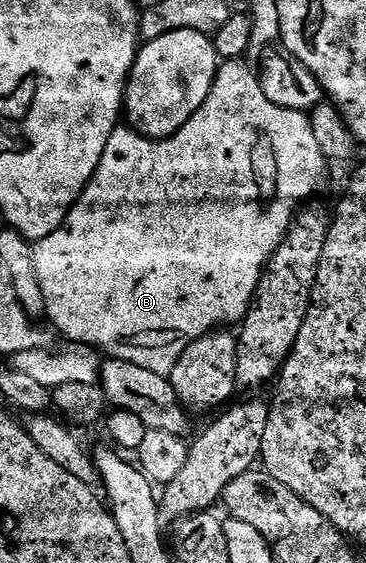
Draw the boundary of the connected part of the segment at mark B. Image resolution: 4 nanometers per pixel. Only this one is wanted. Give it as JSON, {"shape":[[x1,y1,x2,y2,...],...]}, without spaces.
{"shape":[[250,68,242,72,242,88,215,86,208,94,204,106,200,106,200,110,192,114,190,121,176,135,166,140,149,140,129,126,114,128,112,138,108,138,108,146,104,146,104,158,100,158,96,174,74,203,73,210,57,230,48,234,48,238,33,245,36,278,40,278,40,290,44,290,48,320,54,323,54,328,60,335,75,340,75,345,97,348,107,357,136,362,136,366,144,366,144,370,169,377,170,371,174,369,184,350,192,346,192,342,223,326,237,325,245,318,267,262,290,231,290,223,294,221,300,206,313,201,310,199,321,190,322,183,326,180,326,167,328,161,316,142,316,134,312,134,309,115,281,108,270,102,262,88,259,73]]}

